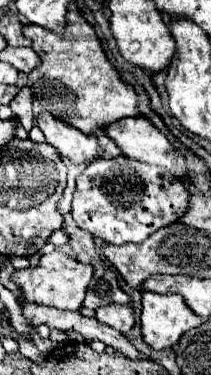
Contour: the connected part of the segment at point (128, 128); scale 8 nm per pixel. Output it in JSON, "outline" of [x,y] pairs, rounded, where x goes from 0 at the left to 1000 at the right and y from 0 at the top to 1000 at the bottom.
{"outline":[[[687,309],[555,320],[536,331],[507,331],[488,352],[573,395],[592,416],[630,427],[782,443],[829,469],[867,469],[886,459],[877,421],[801,384],[791,363],[754,352]]]}

